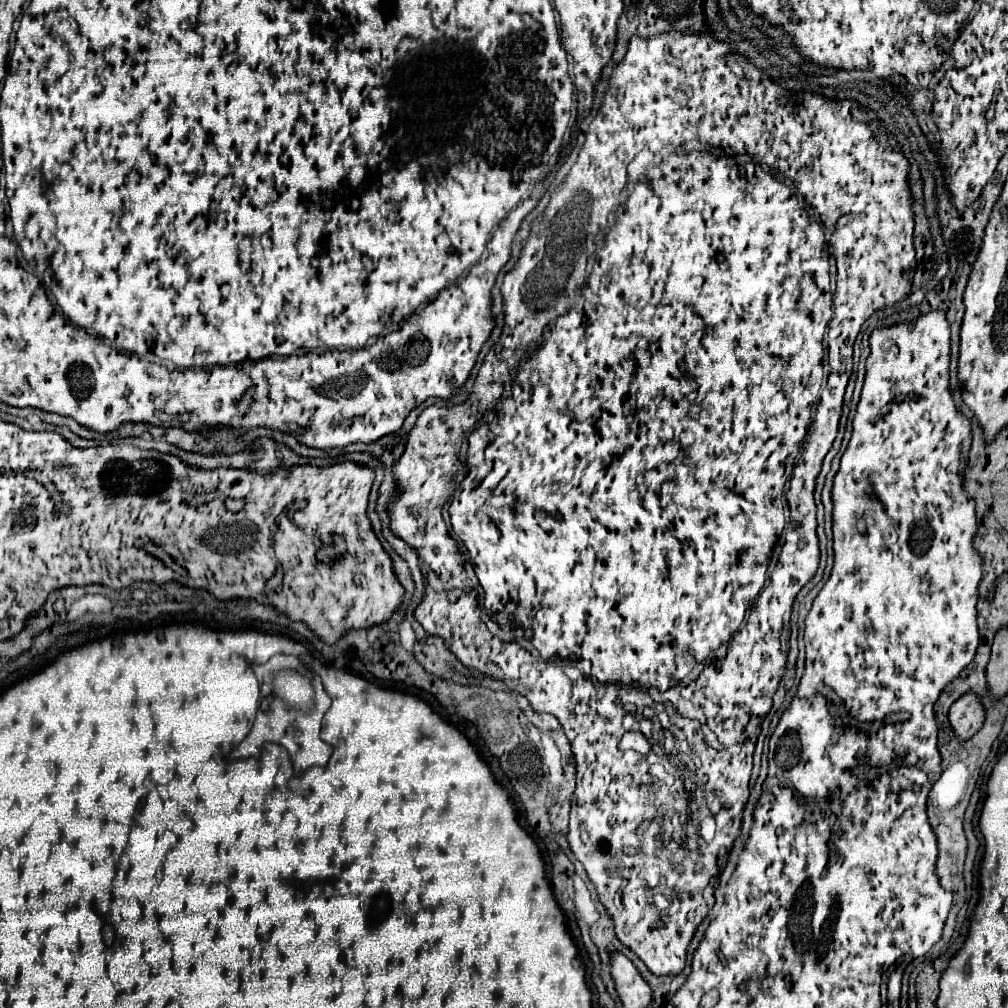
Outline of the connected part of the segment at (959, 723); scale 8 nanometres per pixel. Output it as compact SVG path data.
M964 693L950 707L950 725L954 727L954 733L962 739L970 739L970 735L974 735L982 727L984 717L986 711L982 699L976 693Z

